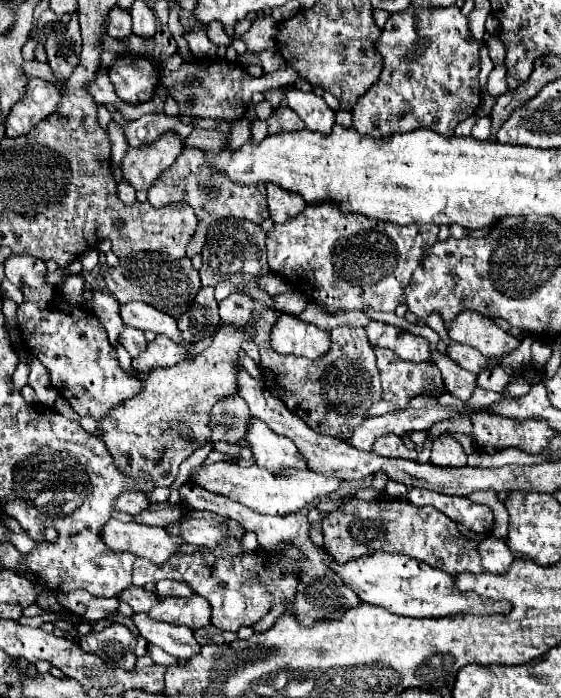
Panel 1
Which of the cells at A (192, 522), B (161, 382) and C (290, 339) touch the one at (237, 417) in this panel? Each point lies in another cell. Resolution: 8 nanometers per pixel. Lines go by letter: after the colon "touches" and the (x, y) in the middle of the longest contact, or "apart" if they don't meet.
A: apart
B: touches (212, 409)
C: apart

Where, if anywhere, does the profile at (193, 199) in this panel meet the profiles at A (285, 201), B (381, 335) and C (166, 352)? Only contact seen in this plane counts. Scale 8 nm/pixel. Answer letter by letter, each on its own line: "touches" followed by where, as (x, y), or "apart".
A: touches (267, 206)
B: apart
C: apart

